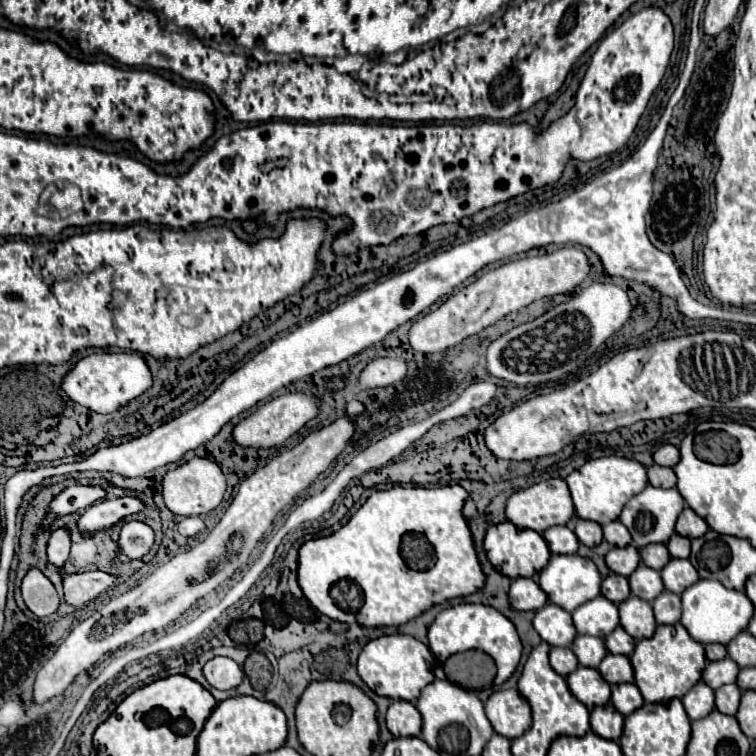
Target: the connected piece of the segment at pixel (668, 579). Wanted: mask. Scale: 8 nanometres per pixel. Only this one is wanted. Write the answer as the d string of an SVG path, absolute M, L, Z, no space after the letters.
M671 558L669 564L661 570L661 578L669 592L681 594L683 590L687 590L689 586L693 586L699 580L699 574L689 560Z

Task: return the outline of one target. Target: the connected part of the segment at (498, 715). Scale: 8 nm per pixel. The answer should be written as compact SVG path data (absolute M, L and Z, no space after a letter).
M519 690L493 692L485 702L485 710L493 730L509 740L519 738L531 728L531 708Z

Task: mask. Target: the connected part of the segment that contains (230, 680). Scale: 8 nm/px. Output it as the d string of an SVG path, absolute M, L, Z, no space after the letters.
M215 656L203 666L203 674L211 686L217 690L233 690L243 680L243 670L239 664L225 656Z

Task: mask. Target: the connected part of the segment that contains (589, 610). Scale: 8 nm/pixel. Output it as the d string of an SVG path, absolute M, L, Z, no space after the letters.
M603 596L585 602L571 616L579 634L591 634L597 638L607 638L607 634L619 626L617 606Z

